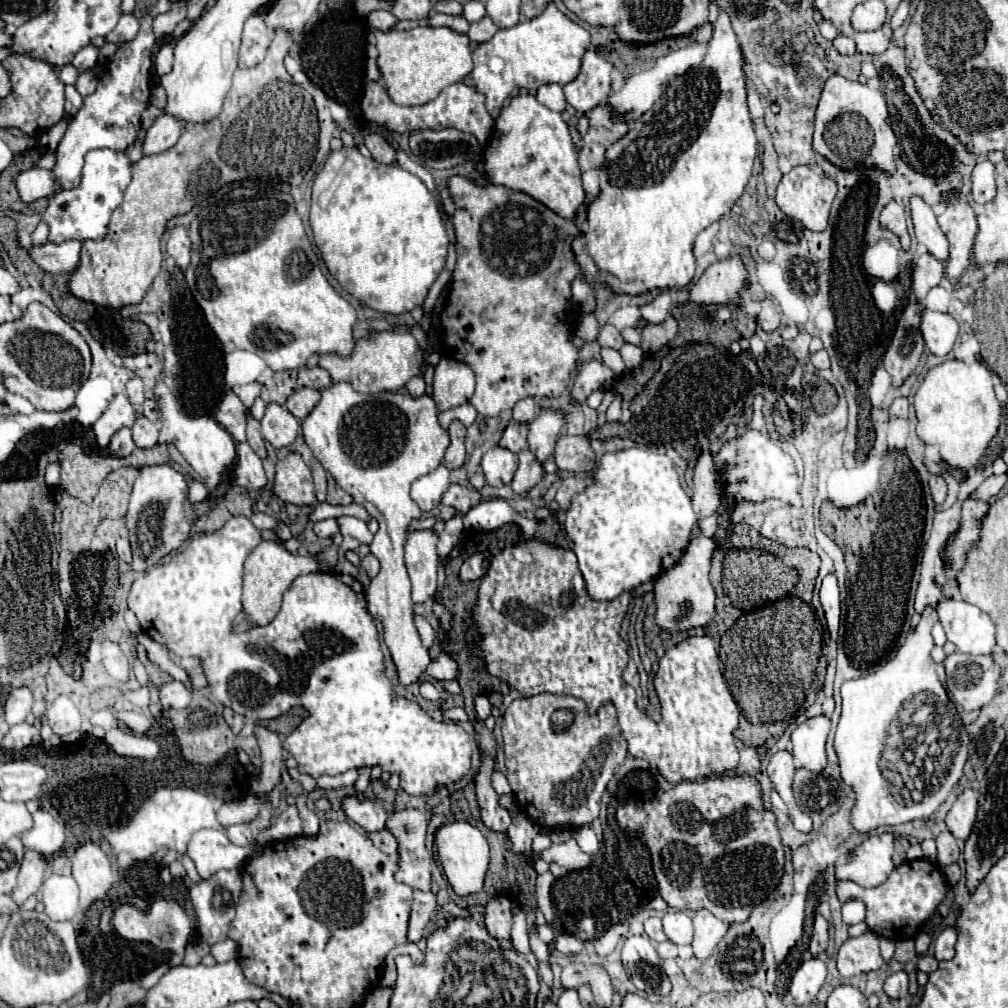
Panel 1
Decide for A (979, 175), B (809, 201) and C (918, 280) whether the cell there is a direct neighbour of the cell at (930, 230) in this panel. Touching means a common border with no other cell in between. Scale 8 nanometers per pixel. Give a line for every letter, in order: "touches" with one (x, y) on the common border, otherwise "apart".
A: apart
B: apart
C: touches (935, 257)

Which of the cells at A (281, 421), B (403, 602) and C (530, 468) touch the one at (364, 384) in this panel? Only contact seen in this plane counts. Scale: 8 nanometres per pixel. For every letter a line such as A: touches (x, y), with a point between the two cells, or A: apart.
A: apart
B: touches (365, 393)
C: apart

